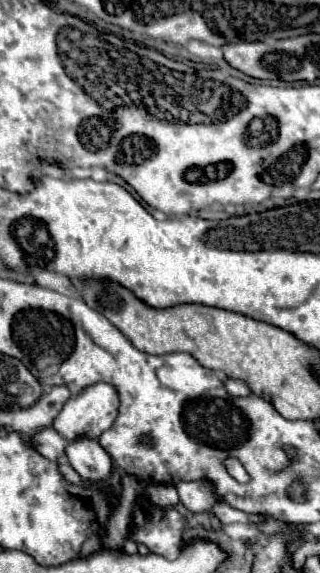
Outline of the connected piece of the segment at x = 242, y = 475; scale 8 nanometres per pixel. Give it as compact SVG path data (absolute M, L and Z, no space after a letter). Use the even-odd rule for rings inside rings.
M225 461L225 467L229 469L229 473L231 473L239 483L249 481L249 475L245 473L245 467L243 467L239 461Z

